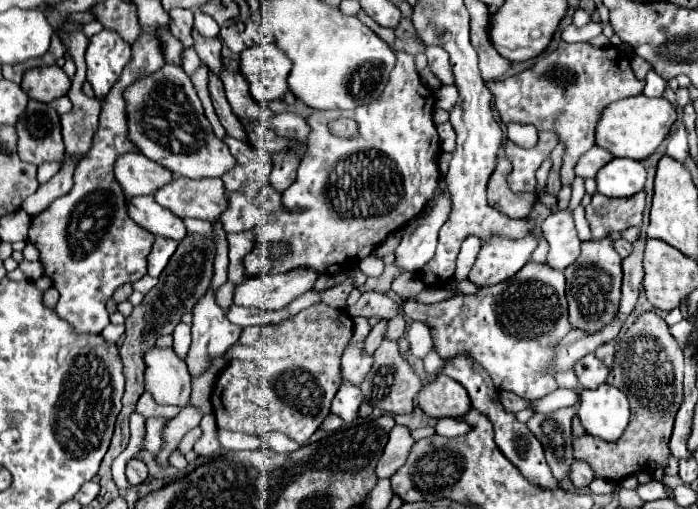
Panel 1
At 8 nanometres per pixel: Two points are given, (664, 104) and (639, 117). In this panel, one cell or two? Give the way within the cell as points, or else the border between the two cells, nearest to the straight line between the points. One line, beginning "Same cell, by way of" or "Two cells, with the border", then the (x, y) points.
Same cell, by way of (651, 110)

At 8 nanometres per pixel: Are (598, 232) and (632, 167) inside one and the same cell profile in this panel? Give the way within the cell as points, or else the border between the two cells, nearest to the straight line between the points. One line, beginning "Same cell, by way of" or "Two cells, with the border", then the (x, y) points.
Two cells, with the border (597, 192), (601, 193), (602, 195), (606, 195), (606, 197), (628, 198), (633, 197), (634, 195), (640, 193), (640, 191), (644, 190)

